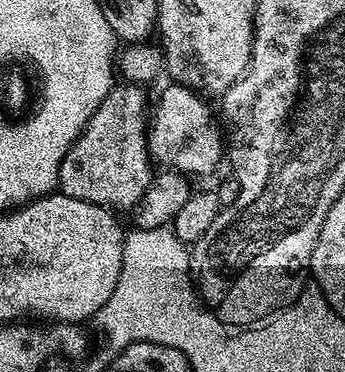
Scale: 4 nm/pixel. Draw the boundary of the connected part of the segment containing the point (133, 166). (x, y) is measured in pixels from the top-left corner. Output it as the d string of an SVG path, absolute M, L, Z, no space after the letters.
M117 85L103 97L99 109L95 109L91 121L87 121L59 165L57 187L60 194L110 209L136 208L155 174L147 137L151 99L149 103L145 91L141 85Z

